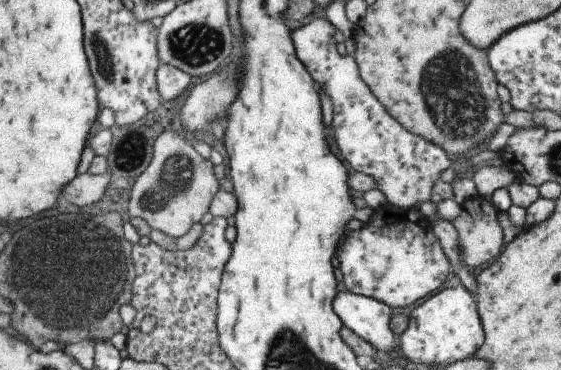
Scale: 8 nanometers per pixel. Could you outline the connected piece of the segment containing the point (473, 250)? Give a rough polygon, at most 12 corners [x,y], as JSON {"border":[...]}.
{"border":[[466,200],[451,225],[462,264],[494,260],[504,247],[498,210]]}

